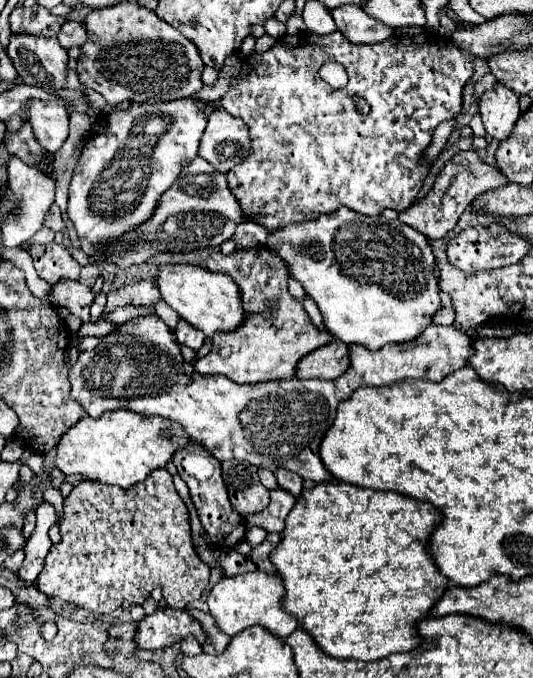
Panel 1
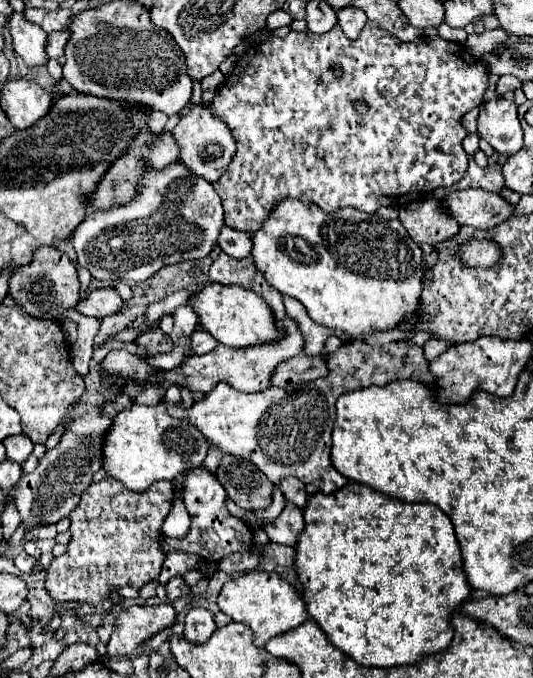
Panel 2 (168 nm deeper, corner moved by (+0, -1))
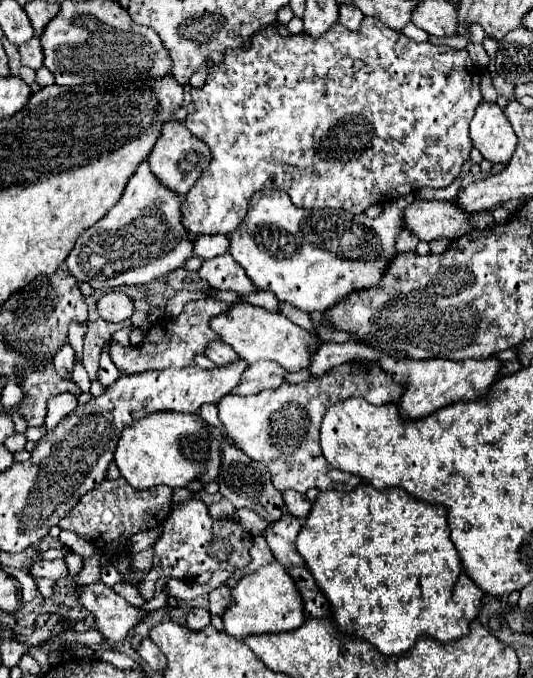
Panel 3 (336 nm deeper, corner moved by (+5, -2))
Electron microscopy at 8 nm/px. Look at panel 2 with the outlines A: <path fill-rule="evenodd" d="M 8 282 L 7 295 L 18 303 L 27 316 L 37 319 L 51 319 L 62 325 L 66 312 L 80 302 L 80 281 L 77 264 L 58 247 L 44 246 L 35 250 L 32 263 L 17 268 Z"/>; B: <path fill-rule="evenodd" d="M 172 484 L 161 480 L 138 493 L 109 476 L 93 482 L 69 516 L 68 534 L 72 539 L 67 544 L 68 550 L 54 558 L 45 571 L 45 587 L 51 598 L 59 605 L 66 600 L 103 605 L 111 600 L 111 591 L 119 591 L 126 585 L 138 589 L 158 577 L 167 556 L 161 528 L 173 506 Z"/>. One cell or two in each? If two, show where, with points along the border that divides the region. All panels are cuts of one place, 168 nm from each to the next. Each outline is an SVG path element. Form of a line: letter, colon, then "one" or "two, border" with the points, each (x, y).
A: one
B: one

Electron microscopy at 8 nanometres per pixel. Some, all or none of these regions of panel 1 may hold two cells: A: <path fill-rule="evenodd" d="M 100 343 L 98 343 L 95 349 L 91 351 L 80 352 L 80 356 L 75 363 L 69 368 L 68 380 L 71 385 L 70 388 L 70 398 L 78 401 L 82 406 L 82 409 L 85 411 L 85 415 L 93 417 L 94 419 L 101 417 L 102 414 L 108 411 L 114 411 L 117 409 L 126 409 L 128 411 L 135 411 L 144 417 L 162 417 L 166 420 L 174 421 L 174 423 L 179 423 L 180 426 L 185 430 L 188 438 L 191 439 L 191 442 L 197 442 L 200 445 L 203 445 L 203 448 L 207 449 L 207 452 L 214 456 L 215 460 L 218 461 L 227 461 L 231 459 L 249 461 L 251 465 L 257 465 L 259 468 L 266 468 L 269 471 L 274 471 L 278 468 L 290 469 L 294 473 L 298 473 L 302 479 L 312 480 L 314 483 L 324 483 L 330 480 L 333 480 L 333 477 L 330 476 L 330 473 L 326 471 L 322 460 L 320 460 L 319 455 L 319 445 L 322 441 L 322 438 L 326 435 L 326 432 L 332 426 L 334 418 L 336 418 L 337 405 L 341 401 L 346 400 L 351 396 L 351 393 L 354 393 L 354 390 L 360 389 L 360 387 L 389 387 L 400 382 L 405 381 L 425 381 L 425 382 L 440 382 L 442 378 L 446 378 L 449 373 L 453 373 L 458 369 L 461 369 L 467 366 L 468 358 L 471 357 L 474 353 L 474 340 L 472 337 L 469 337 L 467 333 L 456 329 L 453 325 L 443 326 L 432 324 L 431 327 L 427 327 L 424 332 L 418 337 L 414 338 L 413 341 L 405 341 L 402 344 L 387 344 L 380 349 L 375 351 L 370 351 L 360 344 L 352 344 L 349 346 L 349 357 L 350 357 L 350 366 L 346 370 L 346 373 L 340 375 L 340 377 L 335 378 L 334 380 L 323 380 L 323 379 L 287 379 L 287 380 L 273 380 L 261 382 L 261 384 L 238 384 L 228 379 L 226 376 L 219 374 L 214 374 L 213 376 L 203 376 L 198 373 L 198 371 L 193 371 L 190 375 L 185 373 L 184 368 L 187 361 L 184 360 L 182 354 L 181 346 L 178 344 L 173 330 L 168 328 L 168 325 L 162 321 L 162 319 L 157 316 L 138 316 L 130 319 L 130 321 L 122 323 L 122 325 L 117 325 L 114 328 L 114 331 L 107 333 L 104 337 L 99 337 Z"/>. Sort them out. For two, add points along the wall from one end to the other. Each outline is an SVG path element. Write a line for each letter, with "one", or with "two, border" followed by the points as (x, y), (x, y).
A: one

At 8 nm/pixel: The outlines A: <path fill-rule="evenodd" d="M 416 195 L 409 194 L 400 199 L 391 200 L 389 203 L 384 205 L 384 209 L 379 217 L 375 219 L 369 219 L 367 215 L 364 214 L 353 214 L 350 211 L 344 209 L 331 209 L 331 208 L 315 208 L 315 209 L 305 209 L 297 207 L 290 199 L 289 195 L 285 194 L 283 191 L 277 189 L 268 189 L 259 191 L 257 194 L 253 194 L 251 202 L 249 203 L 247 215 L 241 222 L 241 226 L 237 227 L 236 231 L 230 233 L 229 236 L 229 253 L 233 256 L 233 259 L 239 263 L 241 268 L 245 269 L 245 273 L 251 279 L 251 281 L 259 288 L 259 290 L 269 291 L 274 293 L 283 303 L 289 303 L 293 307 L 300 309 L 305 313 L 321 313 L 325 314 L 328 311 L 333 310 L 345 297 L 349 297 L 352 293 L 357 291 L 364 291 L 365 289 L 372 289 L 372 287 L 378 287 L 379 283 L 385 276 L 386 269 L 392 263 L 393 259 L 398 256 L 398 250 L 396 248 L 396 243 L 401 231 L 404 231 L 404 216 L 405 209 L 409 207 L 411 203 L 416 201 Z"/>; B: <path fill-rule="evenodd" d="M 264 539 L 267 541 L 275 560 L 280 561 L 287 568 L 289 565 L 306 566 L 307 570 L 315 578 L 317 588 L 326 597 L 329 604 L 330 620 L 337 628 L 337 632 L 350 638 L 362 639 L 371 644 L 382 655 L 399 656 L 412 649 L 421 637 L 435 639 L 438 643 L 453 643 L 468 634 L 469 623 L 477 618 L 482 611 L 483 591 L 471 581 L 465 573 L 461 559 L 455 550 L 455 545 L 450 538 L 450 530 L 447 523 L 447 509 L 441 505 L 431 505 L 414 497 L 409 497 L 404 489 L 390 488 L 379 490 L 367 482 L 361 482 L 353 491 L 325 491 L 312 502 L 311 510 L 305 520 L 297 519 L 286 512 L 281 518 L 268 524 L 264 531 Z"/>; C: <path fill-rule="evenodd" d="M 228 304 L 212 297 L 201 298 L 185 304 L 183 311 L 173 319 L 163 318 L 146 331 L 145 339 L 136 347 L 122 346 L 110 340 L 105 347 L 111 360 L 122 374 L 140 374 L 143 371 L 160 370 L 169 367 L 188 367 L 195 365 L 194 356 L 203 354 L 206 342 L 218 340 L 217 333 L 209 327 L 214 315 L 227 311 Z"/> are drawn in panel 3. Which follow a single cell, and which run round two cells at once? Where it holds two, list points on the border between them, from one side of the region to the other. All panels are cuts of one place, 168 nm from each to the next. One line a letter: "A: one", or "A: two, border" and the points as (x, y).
A: one
B: two, border (303, 520), (295, 537), (295, 547), (304, 560), (305, 565)
C: one

